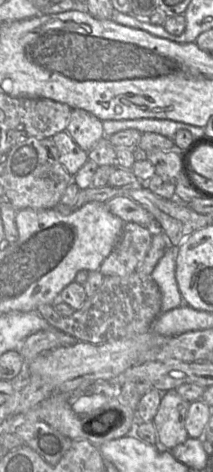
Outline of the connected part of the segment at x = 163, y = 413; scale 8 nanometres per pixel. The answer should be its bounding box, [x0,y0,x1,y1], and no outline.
[152,390,190,451]

